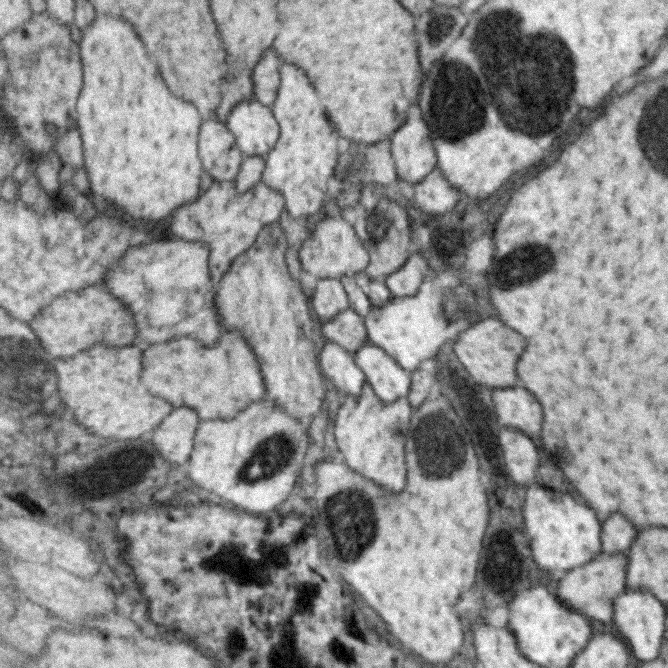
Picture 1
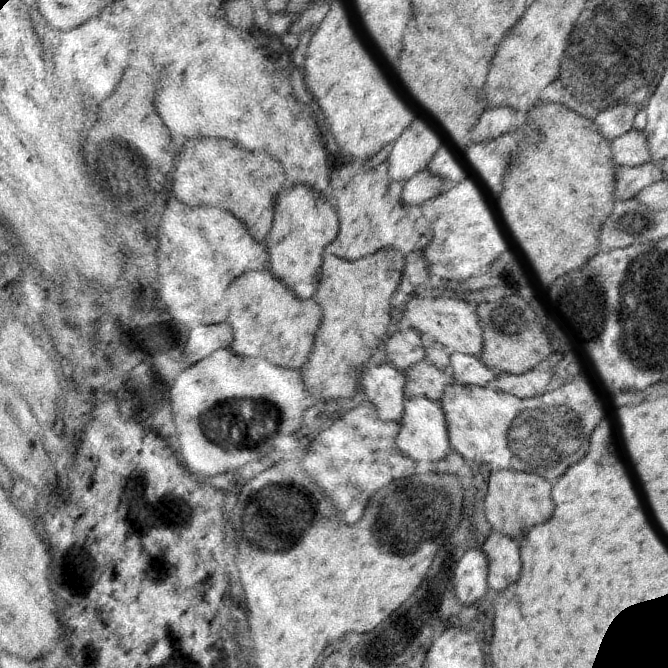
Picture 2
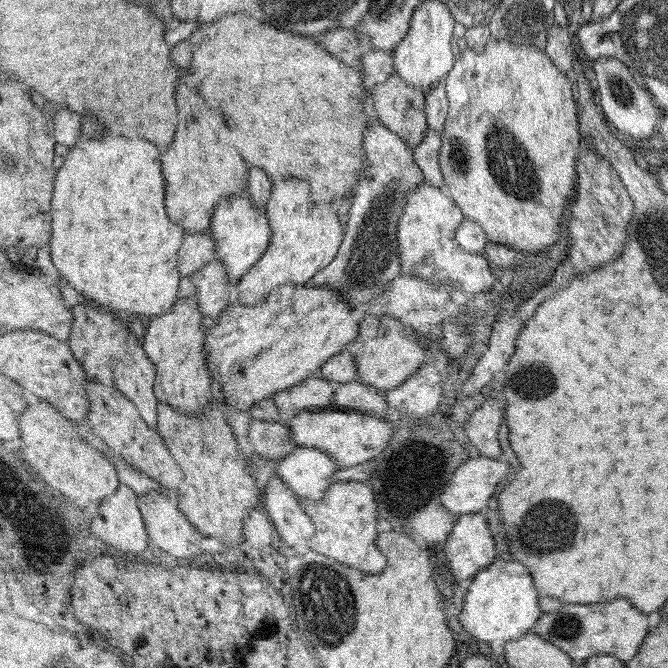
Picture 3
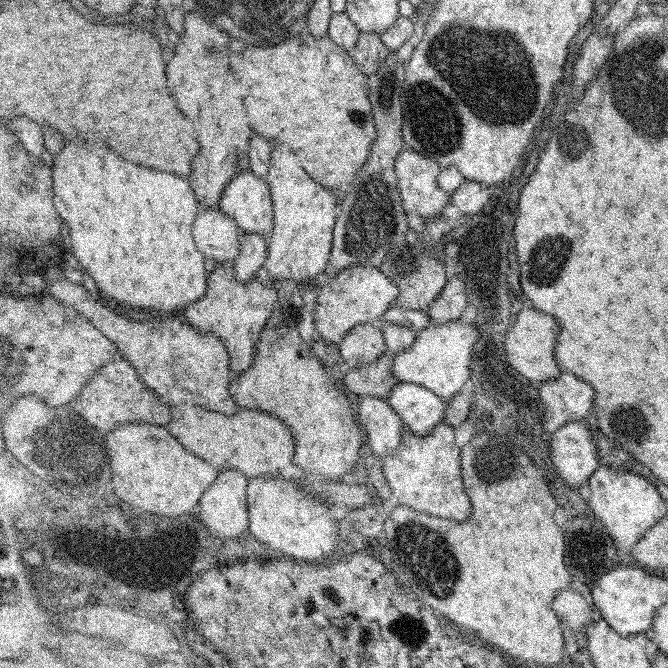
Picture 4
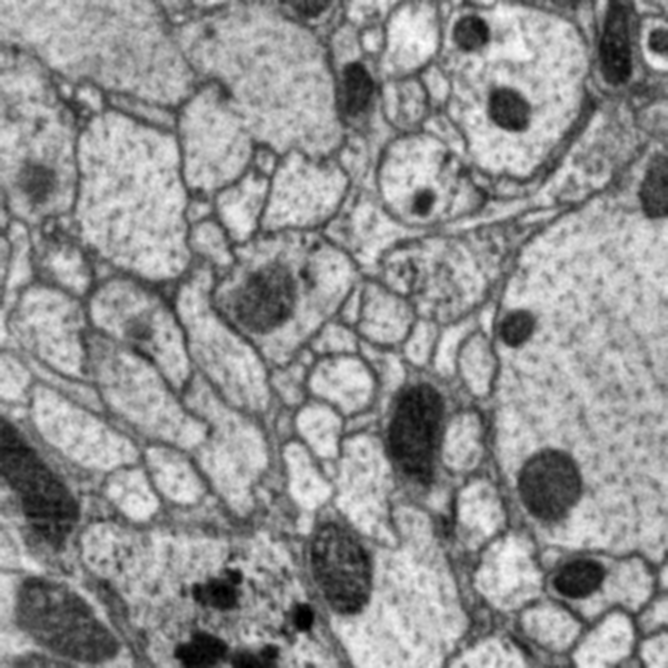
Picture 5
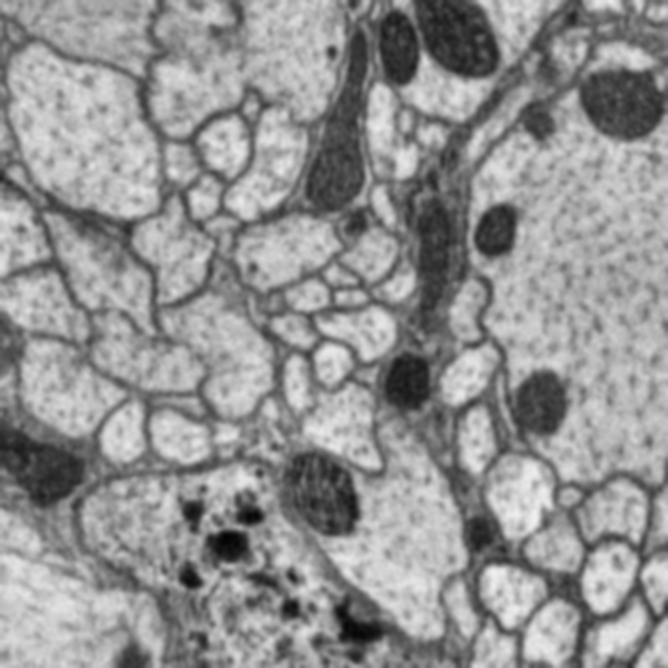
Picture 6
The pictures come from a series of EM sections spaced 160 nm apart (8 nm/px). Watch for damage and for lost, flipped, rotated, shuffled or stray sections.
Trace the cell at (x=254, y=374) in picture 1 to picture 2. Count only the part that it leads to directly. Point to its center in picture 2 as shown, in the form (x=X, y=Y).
(x=273, y=325)

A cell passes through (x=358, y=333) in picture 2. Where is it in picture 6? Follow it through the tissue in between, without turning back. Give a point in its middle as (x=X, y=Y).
(x=215, y=323)

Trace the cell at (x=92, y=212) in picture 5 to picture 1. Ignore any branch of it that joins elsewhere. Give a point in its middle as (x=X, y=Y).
(x=144, y=144)

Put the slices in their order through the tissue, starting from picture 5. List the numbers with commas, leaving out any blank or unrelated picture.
5, 3, 6, 4, 1, 2

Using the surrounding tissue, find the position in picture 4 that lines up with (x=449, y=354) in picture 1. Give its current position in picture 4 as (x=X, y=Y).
(x=499, y=357)

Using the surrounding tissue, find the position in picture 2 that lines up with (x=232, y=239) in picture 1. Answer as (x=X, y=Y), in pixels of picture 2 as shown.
(x=345, y=245)

